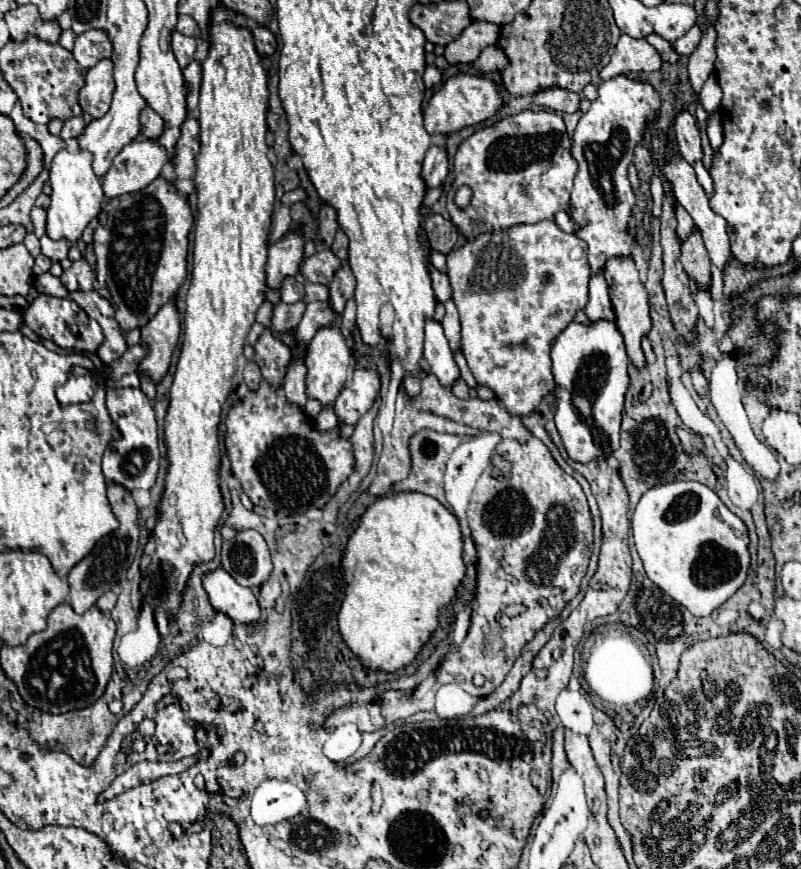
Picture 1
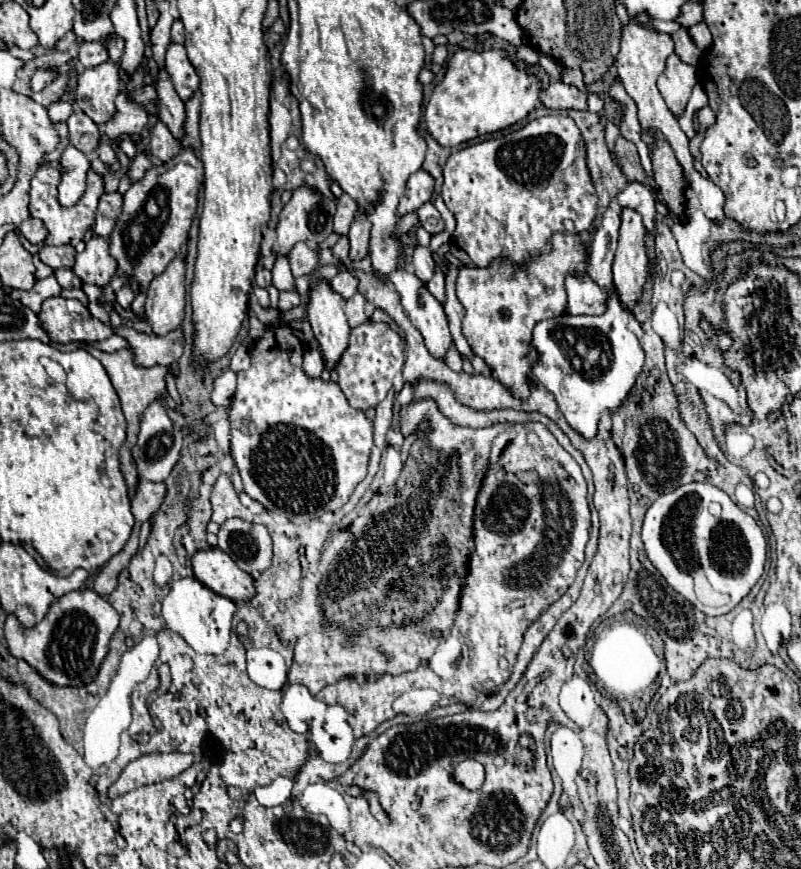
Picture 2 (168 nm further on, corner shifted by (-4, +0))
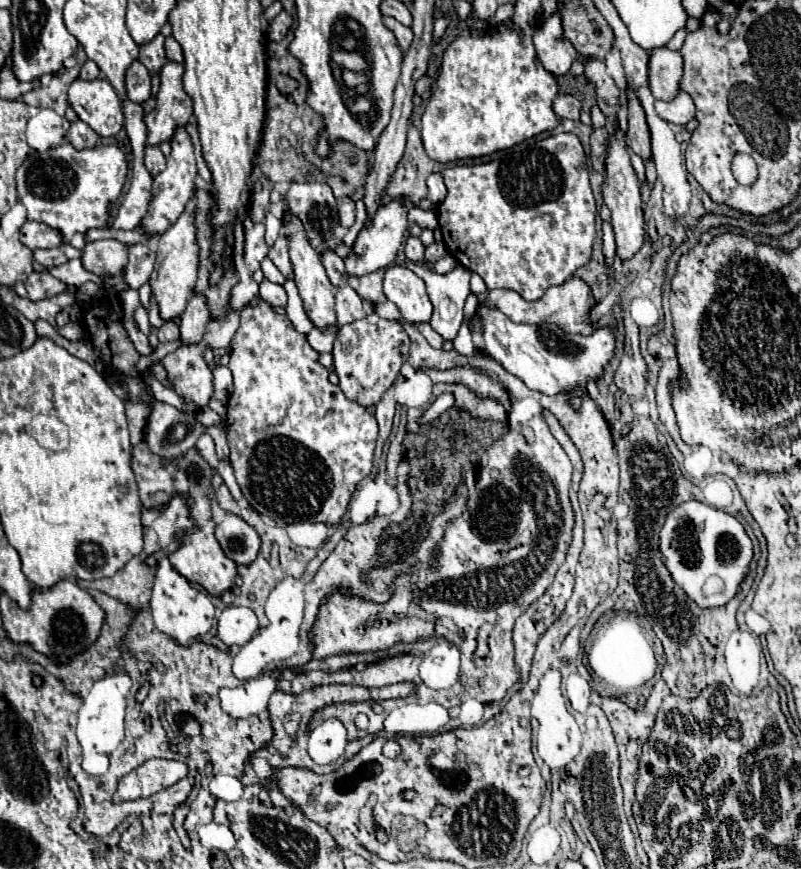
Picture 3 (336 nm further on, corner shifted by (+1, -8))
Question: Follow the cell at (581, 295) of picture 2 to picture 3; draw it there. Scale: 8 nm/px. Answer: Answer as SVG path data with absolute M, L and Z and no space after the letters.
M569 278L565 284L549 288L549 292L545 292L545 296L541 300L535 300L535 302L527 302L521 296L517 296L517 292L509 292L505 288L489 290L489 304L495 306L497 310L501 310L505 316L509 316L517 324L543 324L543 322L549 322L549 324L559 326L565 332L589 336L595 330L593 324L589 322L589 312L593 308L589 292L591 292L591 288L583 280Z

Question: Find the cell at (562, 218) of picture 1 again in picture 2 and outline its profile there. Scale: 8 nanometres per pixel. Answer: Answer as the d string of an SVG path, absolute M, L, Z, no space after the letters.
M632 182L628 184L622 192L618 192L616 196L612 196L612 200L620 206L620 208L638 208L642 220L644 220L644 228L646 232L654 230L654 216L656 216L656 200L650 194L650 190L640 184L640 182Z

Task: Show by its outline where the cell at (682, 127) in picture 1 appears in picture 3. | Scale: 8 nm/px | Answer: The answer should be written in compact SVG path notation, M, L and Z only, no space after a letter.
M669 48L649 50L649 88L657 100L673 100L679 92L683 60Z

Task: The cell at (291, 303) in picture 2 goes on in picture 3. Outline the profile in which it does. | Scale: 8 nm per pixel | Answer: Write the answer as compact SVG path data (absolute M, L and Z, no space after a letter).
M263 280L259 284L259 298L269 302L271 306L285 306L287 304L287 294L281 284L273 284L269 280Z

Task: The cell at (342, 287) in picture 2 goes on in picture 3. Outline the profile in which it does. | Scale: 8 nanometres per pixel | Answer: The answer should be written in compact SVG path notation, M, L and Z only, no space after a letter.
M399 198L393 200L387 206L381 206L373 214L373 220L367 218L365 226L357 234L357 240L355 240L353 248L351 248L353 252L345 258L347 274L351 274L351 276L363 276L363 274L369 274L369 272L375 272L375 270L381 270L381 268L387 268L389 264L393 264L395 258L397 258L397 252L399 252L399 248L403 244L407 228L409 228L407 208L401 204Z

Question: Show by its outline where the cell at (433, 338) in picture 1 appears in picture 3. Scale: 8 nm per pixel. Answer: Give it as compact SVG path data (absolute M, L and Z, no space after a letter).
M389 266L383 280L385 296L397 304L405 322L427 322L433 304L425 282L405 266Z

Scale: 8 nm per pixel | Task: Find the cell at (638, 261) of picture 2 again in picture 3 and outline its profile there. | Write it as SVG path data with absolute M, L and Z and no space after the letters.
M619 126L615 128L615 134L609 136L609 156L605 158L605 180L601 186L603 202L611 210L611 226L615 230L615 242L617 242L617 258L627 260L635 252L639 252L645 236L645 222L643 222L643 210L641 210L641 194L639 194L639 178L631 166L629 146L625 140L625 130Z

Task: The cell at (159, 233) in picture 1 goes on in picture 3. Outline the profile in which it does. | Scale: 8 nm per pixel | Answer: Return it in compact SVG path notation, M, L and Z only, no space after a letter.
M183 126L175 128L175 132L171 136L171 154L167 158L167 168L153 178L153 196L149 202L147 216L141 222L141 228L149 236L163 234L181 216L181 212L185 210L185 206L195 190L195 176L197 176L197 168L195 168L195 154L193 154L193 144L189 140L189 134Z

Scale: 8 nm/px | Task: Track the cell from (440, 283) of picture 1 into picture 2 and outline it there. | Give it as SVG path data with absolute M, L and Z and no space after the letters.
M416 246L416 250L414 250L414 272L422 282L430 282L436 272L436 262L434 262L430 250L424 246Z

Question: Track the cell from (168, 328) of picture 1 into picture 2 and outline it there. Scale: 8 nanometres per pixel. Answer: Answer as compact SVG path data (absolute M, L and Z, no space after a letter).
M178 256L168 264L162 276L154 278L146 294L146 322L156 336L180 328L186 306L184 258Z

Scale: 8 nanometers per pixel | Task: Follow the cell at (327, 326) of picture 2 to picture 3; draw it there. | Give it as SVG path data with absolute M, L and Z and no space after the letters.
M285 214L283 222L285 222L285 230L287 230L287 240L289 240L293 278L301 292L301 298L303 298L309 318L313 320L313 324L317 328L323 330L325 326L331 326L337 322L337 318L335 318L335 288L325 274L325 268L321 264L321 254L309 244L309 238L307 238L307 232L305 232L301 220L297 220L297 216L293 216L293 214Z

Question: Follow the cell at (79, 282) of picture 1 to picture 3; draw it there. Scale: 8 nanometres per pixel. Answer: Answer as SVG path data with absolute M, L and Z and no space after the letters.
M97 240L83 248L83 268L105 278L119 276L127 266L127 246L119 240Z

